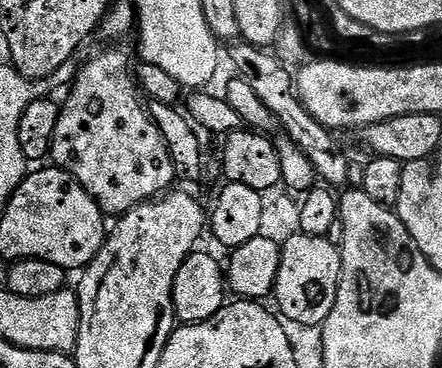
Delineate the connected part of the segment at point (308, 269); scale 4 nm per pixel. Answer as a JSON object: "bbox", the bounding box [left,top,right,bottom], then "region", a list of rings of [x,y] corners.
{"bbox":[273,233,341,329],"region":[[[296,233],[281,244],[281,269],[277,273],[273,299],[279,302],[278,314],[288,324],[300,323],[303,327],[319,329],[329,317],[341,281],[341,253],[331,241],[321,235]]]}

